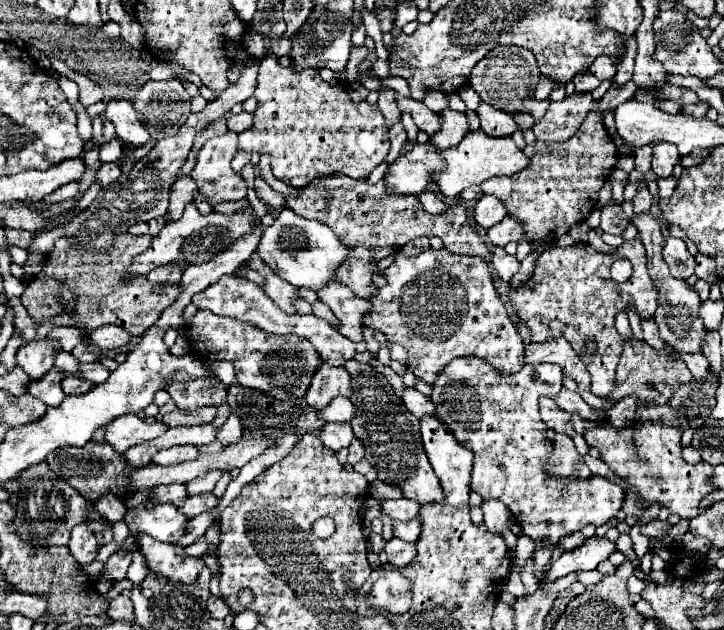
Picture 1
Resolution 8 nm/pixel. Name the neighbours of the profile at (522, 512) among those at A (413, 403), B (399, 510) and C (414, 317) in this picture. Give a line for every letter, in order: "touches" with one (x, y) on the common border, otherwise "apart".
A: touches (433, 405)
B: apart
C: touches (479, 357)

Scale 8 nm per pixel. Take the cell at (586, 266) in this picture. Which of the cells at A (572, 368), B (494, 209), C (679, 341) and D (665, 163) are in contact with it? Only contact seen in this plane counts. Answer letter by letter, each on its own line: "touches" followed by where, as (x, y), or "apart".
A: touches (554, 337)
B: apart
C: touches (654, 283)
D: apart

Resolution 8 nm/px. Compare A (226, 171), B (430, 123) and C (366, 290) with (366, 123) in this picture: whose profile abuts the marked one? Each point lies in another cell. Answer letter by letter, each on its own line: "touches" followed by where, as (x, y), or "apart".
A: touches (237, 142)
B: apart
C: touches (333, 173)

